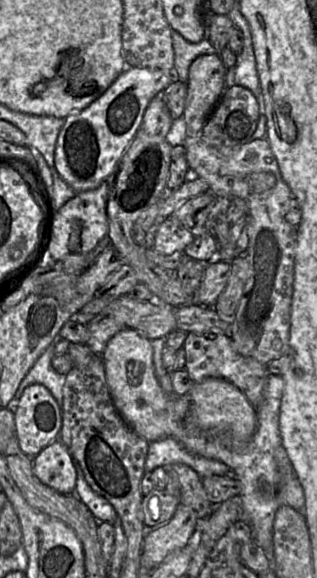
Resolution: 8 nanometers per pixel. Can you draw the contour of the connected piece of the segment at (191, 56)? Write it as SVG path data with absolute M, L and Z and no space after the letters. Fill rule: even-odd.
M172 29L173 49L175 53L175 69L178 81L187 83L191 63L200 55L218 54L207 38L192 43L186 40L179 32Z

